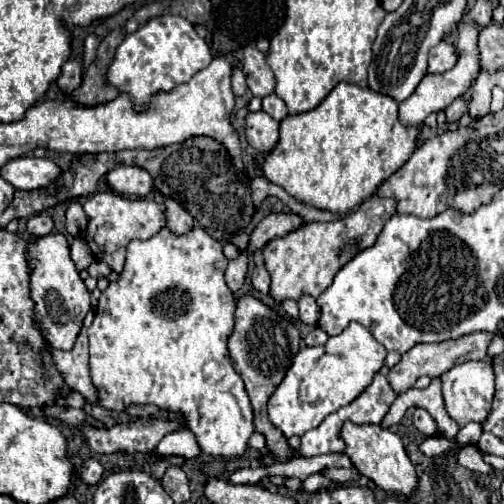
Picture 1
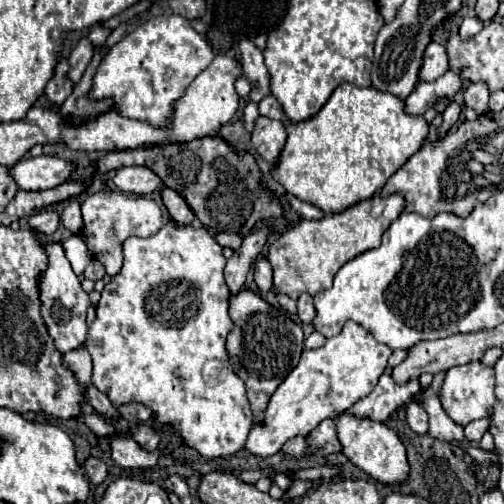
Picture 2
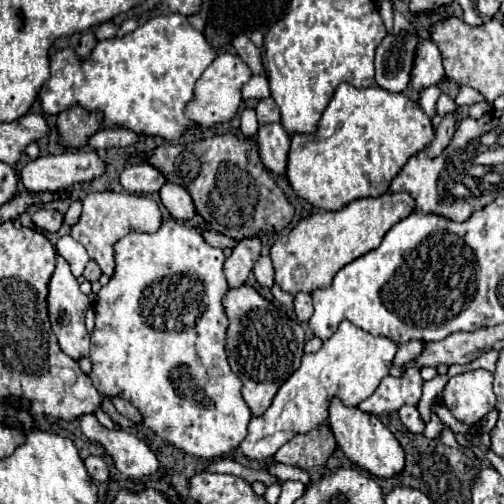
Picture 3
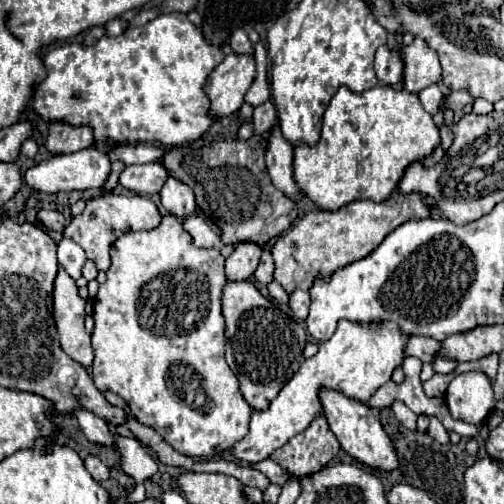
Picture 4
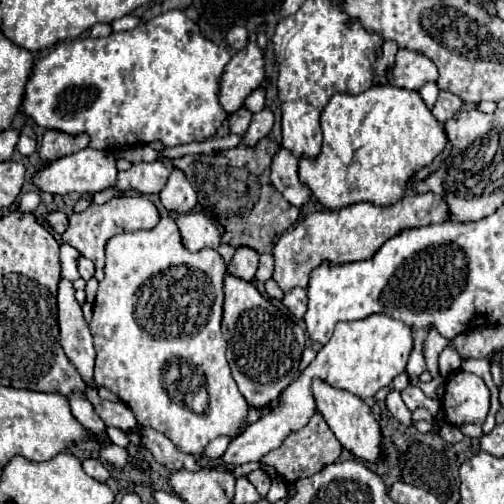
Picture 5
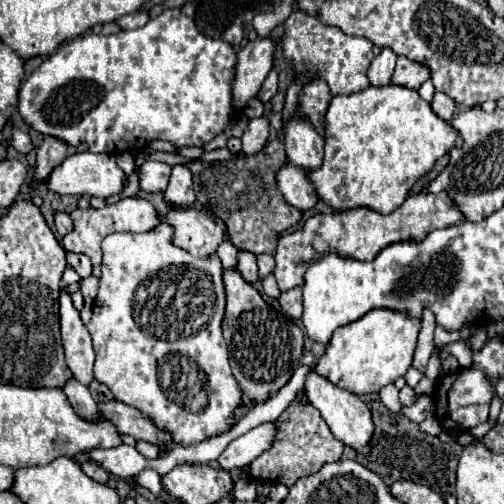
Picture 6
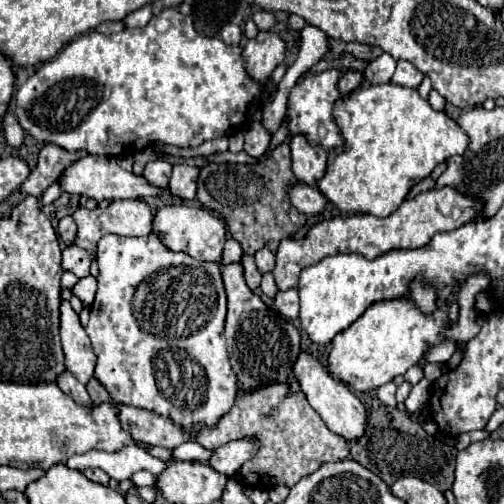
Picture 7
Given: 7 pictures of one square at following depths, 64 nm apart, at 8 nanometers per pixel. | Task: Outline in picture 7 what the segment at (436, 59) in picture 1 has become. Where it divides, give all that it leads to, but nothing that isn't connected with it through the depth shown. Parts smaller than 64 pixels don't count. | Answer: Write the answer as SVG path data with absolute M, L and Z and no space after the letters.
M398 60L396 72L392 76L392 82L398 86L408 86L408 88L418 88L424 80L424 74L408 60Z

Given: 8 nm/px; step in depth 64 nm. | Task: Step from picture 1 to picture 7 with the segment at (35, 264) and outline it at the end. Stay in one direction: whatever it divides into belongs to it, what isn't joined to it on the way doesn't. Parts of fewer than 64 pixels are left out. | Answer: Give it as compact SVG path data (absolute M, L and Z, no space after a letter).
M62 300L60 306L60 336L66 356L66 370L72 372L78 382L88 384L88 380L94 376L96 354L92 352L90 338L68 300Z

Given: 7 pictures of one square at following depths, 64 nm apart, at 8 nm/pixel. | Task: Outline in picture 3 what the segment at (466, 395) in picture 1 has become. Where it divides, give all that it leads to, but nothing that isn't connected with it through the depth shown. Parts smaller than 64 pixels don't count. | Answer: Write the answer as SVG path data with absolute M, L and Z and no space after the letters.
M482 368L456 374L442 390L442 404L458 422L472 426L494 410L496 396L492 392L492 380L492 372Z

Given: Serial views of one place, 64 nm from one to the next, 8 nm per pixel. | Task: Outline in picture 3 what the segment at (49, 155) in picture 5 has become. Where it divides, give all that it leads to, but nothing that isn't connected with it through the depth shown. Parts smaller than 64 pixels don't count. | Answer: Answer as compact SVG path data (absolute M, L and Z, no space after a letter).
M72 106L58 114L56 128L64 146L84 146L88 136L100 128L102 112L88 112L80 106Z

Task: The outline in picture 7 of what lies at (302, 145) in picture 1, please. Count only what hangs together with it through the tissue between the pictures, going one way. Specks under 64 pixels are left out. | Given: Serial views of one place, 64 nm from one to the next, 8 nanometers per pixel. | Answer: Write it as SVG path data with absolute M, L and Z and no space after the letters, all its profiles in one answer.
M380 84L380 86L364 86L354 90L350 96L336 100L332 118L340 128L340 136L344 136L342 152L334 148L328 152L326 174L318 180L318 190L332 202L340 212L348 214L374 214L374 216L390 216L406 198L410 188L426 178L440 162L446 162L454 154L464 154L468 148L466 132L444 112L436 112L428 100L424 100L418 90L404 88L398 84Z

